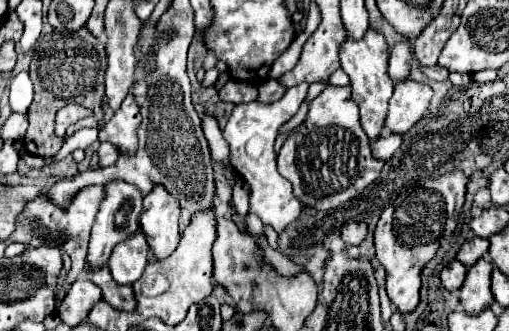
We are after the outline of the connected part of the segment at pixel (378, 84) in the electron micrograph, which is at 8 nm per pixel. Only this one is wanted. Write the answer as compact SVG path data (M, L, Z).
M373 27L367 29L363 39L345 39L345 43L339 49L341 57L341 69L349 75L351 79L351 89L353 89L353 101L361 109L361 127L367 133L367 137L373 141L379 137L385 115L387 115L387 103L393 93L393 79L387 75L387 57L389 57L389 47L385 41L385 35L375 31Z

